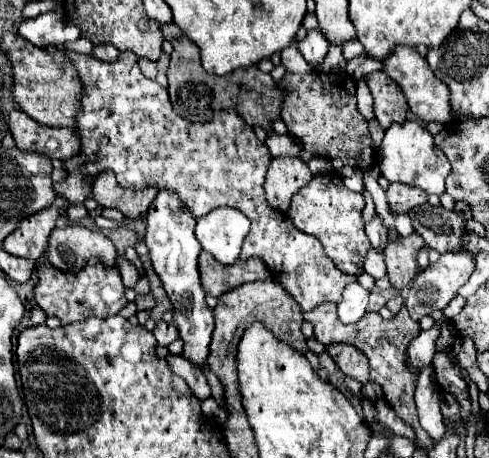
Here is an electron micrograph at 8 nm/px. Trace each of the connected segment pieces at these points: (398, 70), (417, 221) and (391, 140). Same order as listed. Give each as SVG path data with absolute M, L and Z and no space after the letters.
M403 47L403 49L395 49L395 57L389 57L385 61L385 67L383 71L395 79L399 83L399 87L403 89L405 97L407 97L407 103L409 103L409 109L419 117L423 119L425 123L449 123L453 119L453 109L451 109L451 103L449 103L449 89L447 85L443 85L443 81L439 81L427 61L413 49L413 47Z
M425 203L419 209L413 209L409 217L415 231L431 249L439 253L455 253L461 249L465 219L459 213Z
M405 121L403 125L395 123L385 131L383 143L379 147L379 167L389 181L421 187L425 193L443 195L445 177L449 175L449 161L443 151L437 151L433 137L417 121Z

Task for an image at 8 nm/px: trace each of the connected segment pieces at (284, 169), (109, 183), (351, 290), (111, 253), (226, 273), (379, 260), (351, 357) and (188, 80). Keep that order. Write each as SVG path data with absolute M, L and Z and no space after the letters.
M299 157L273 159L265 181L267 203L277 211L287 213L291 197L301 187L305 187L311 179L313 179L313 173L309 171L307 163L303 163Z
M109 169L101 171L93 181L93 199L101 207L115 207L125 217L131 219L145 217L155 195L157 195L157 187L139 189L139 191L123 189Z
M357 281L349 283L345 287L345 291L343 291L341 303L337 305L339 319L343 323L355 323L355 321L359 321L365 315L367 301L369 301L369 291L363 289Z
M81 225L53 229L47 245L47 261L55 269L75 273L89 257L97 257L105 267L111 267L117 257L117 249L105 235Z
M201 251L199 255L199 273L205 293L213 297L235 289L237 285L271 277L267 265L263 265L259 259L237 259L233 265L219 265L207 251Z
M369 249L363 259L363 265L365 265L365 273L369 273L375 279L381 279L387 273L383 251L379 251L379 249Z
M335 343L335 345L327 347L327 353L331 355L331 359L337 363L337 367L345 375L349 375L361 383L369 381L367 357L363 357L363 353L359 349L355 349L353 345L347 345L347 343Z
M187 37L175 39L173 53L171 53L171 65L167 71L167 79L169 79L167 89L169 89L173 111L177 115L181 115L187 121L205 123L205 121L211 121L215 111L235 107L239 109L239 113L251 127L263 127L267 133L273 133L271 123L279 119L283 93L279 91L277 83L273 81L269 73L263 73L259 71L257 65L251 65L245 69L237 69L229 73L227 77L217 77L217 75L209 77L209 75L211 73L207 73L201 65L199 47Z

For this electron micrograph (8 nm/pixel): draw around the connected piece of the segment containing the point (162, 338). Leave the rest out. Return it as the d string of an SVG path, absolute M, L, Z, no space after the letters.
M159 321L157 323L157 327L153 329L153 335L155 335L157 343L163 345L163 347L167 347L171 341L175 341L179 337L177 327L173 323L165 323L165 321Z

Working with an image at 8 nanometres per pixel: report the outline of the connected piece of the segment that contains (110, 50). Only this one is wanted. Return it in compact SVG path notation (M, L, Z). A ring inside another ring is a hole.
M97 45L97 47L93 49L93 57L101 59L101 61L107 61L107 63L117 61L119 55L121 55L121 51L115 49L115 47L111 47L111 45Z

